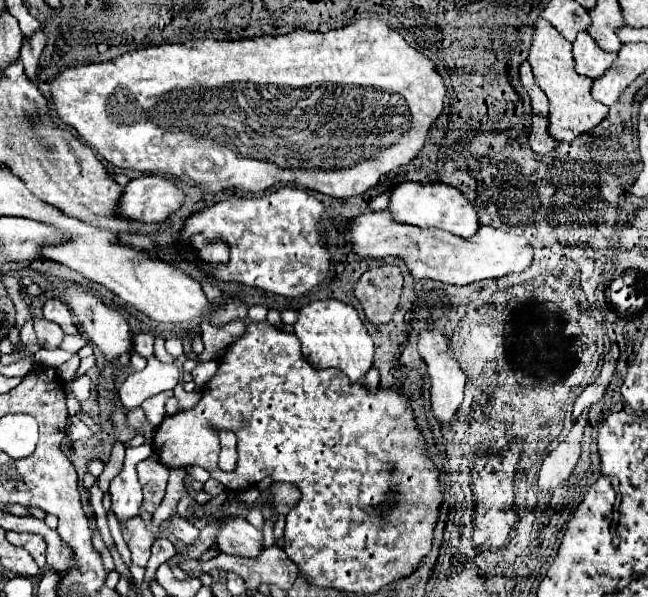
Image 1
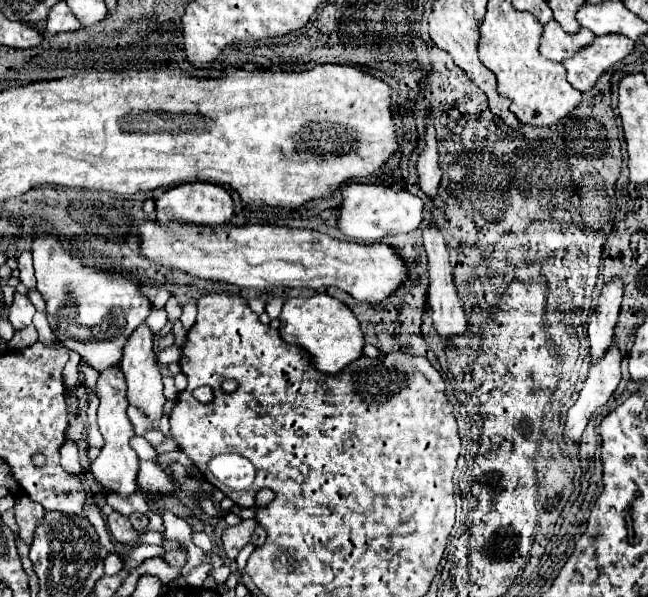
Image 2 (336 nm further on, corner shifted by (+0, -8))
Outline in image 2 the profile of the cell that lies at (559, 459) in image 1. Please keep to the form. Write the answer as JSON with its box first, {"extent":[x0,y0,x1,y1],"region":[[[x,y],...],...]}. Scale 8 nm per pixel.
{"extent":[565,342,621,440],"region":[[[613,342],[605,356],[593,364],[587,372],[583,388],[579,392],[579,400],[569,408],[565,436],[569,440],[581,440],[581,434],[589,422],[589,418],[609,400],[621,380],[621,350]]]}

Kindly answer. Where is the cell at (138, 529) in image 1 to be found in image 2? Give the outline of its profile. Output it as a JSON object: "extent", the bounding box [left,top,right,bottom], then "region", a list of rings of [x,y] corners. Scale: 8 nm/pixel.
{"extent":[107,510,139,544],"region":[[[115,510],[107,516],[107,526],[109,526],[111,536],[121,544],[131,544],[139,538],[137,530],[131,526],[131,520],[127,516],[115,512]]]}

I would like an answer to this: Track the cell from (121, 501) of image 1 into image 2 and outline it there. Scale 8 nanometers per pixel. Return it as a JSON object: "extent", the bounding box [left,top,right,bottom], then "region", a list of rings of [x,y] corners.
{"extent":[91,366,139,496],"region":[[[119,366],[107,368],[103,372],[99,372],[99,380],[97,380],[97,396],[101,400],[99,410],[97,410],[97,424],[99,430],[105,438],[105,446],[101,450],[101,454],[97,456],[97,460],[93,460],[91,464],[91,472],[95,476],[95,480],[107,490],[107,492],[119,492],[121,496],[127,496],[131,492],[135,492],[137,488],[137,472],[139,472],[139,458],[135,454],[135,450],[131,448],[131,438],[135,436],[133,424],[127,418],[127,396],[125,396],[125,376],[121,372]]]}

